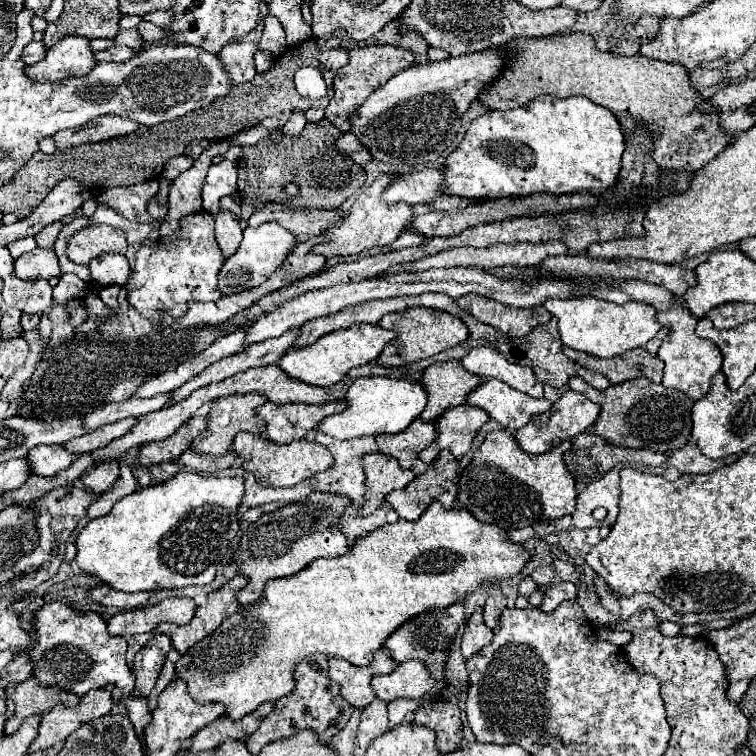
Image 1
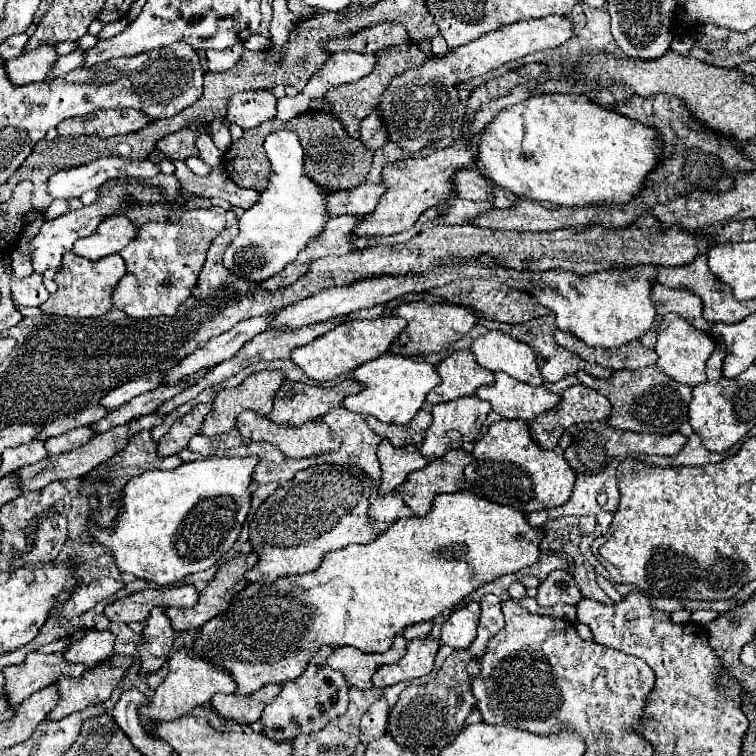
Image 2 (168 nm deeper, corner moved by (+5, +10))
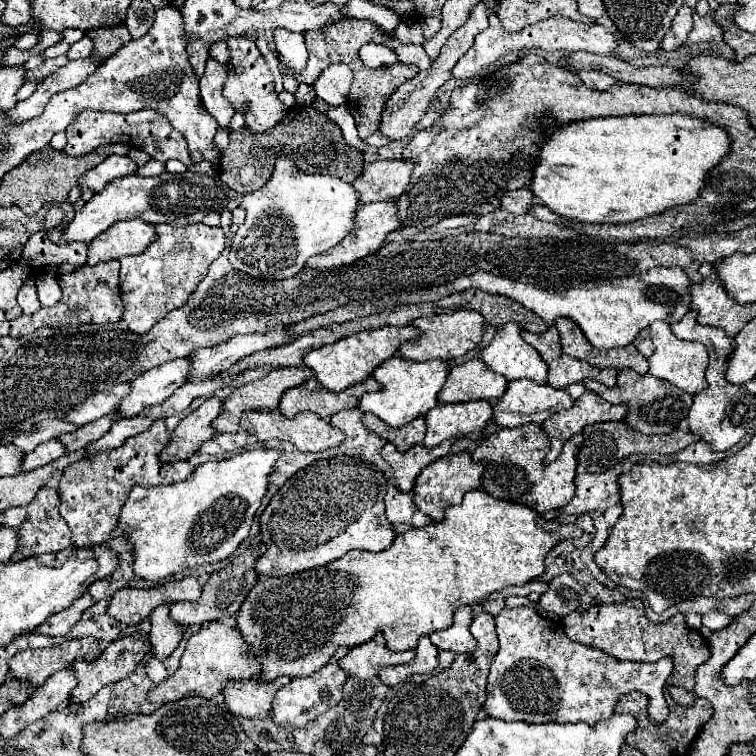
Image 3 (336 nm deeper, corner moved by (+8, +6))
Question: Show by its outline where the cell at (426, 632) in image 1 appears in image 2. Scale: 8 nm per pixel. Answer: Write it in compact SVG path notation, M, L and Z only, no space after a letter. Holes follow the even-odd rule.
M433 620L419 622L419 624L413 624L413 626L403 628L401 636L403 636L407 642L411 642L411 640L425 640L425 638L431 634L431 628L433 628Z

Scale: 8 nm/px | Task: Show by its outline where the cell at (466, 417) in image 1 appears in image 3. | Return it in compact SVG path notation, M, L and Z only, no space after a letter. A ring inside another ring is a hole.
M470 400L460 404L438 404L426 414L424 446L434 448L452 438L452 454L468 450L468 446L482 434L486 422L492 420L492 406L488 400Z

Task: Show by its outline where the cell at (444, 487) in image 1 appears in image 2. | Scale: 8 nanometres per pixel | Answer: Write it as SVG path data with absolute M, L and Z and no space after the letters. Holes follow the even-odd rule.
M449 450L441 458L431 460L423 470L415 470L397 488L403 502L415 516L425 516L431 502L441 492L457 492L463 486L463 468L473 458L461 450Z

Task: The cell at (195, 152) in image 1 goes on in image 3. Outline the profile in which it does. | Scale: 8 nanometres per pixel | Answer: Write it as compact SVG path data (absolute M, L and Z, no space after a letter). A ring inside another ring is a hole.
M144 108L144 110L132 112L132 114L112 114L112 112L84 110L66 128L66 138L68 138L68 142L66 142L64 152L70 154L70 156L82 156L82 154L92 152L98 146L112 144L112 142L122 142L122 144L144 150L154 160L166 162L170 158L176 158L176 160L188 164L188 144L186 144L184 136L170 126L168 118L164 118L160 112L156 112L152 108Z

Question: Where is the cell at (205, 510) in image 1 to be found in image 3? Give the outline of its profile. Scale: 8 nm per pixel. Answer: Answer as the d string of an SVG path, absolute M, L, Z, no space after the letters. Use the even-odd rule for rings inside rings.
M282 448L250 450L228 460L206 462L198 466L192 478L186 482L154 488L134 486L120 514L120 528L128 538L132 538L134 544L134 574L150 582L164 582L168 576L182 574L188 568L220 562L232 556L232 552L248 538L254 514L260 508L264 494L268 492L268 476L272 474L274 464L282 452Z

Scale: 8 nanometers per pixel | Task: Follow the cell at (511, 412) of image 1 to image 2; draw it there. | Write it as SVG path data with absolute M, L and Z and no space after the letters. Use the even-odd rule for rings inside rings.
M497 372L495 382L491 386L481 386L475 396L487 400L493 412L503 416L505 420L525 422L531 422L537 414L555 408L561 400L545 386L529 386L503 372Z

